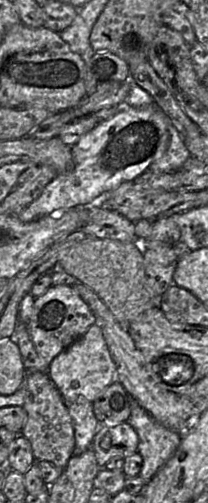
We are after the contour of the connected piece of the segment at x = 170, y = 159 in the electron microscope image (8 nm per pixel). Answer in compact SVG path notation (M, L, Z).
M170 121L169 143L164 154L149 166L149 171L156 173L173 173L184 166L191 157L183 137L177 128Z

